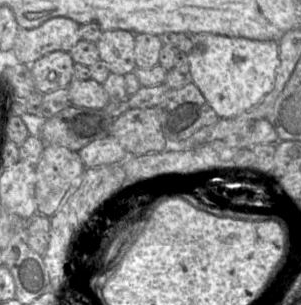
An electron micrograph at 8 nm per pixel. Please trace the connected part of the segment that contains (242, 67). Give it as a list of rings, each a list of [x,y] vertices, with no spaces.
[[[212,33],[197,34],[195,47],[187,56],[190,81],[197,86],[220,119],[236,117],[259,103],[272,91],[279,65],[278,41],[260,41]]]

